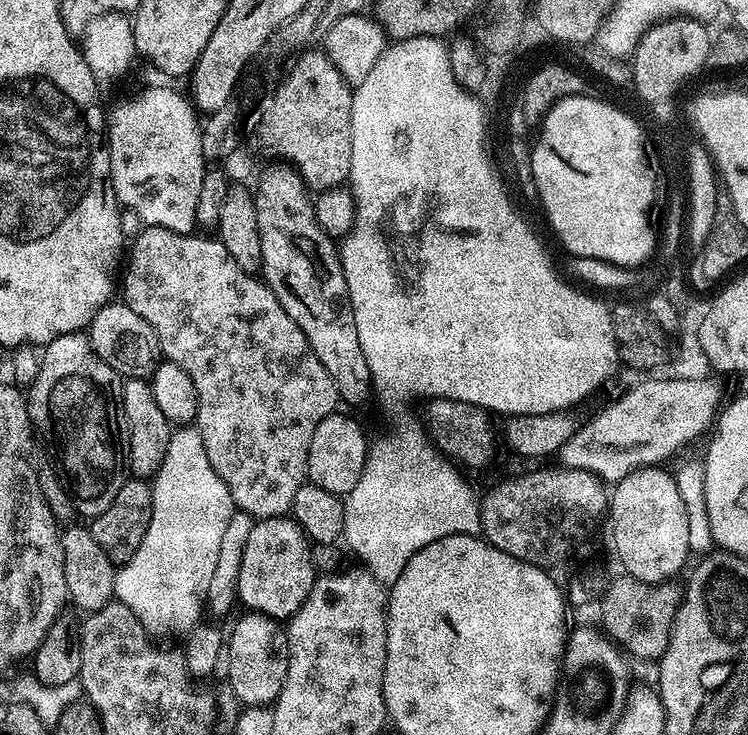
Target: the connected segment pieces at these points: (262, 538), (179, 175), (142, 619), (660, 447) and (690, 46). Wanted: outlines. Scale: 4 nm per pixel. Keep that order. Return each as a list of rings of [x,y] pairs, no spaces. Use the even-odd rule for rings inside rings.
[[[287,515],[271,516],[265,520],[256,520],[244,540],[244,549],[239,549],[238,563],[234,568],[234,592],[245,605],[245,609],[261,612],[281,622],[291,618],[306,602],[310,590],[318,579],[316,567],[312,564],[312,544],[308,535],[296,525],[296,521]]]
[[[144,88],[137,96],[118,101],[106,116],[106,147],[117,205],[138,214],[146,226],[191,233],[197,227],[198,194],[202,190],[206,161],[202,154],[201,117],[193,101],[185,93],[184,96],[172,88]]]
[[[180,426],[175,429],[168,443],[166,450],[166,458],[162,462],[162,466],[157,470],[152,485],[152,517],[150,518],[150,526],[146,530],[146,538],[142,538],[142,546],[138,546],[138,550],[134,554],[134,558],[130,558],[116,573],[116,595],[115,599],[121,604],[125,604],[132,611],[136,621],[149,637],[154,636],[180,636],[187,637],[193,628],[201,623],[200,615],[206,612],[206,597],[210,590],[210,578],[214,574],[218,563],[218,549],[221,548],[222,542],[229,539],[228,527],[232,524],[232,512],[234,513],[234,505],[230,490],[220,478],[218,474],[214,474],[214,468],[210,466],[210,460],[206,458],[206,448],[202,446],[202,438],[200,431],[194,426]]]
[[[704,377],[697,381],[682,381],[682,380],[656,380],[653,378],[647,378],[641,382],[641,384],[636,384],[633,386],[629,392],[624,392],[620,397],[617,398],[613,404],[608,404],[604,409],[601,410],[597,416],[592,416],[588,421],[583,421],[580,427],[577,427],[574,435],[563,444],[558,453],[559,461],[567,468],[582,469],[587,472],[594,473],[601,480],[615,484],[617,481],[629,475],[634,469],[640,467],[655,467],[665,463],[664,460],[668,459],[672,454],[676,453],[682,446],[686,445],[688,442],[692,441],[694,438],[698,437],[700,434],[705,434],[713,427],[714,421],[717,419],[718,413],[721,411],[722,403],[720,404],[720,399],[723,398],[724,392],[720,389],[720,384],[715,378]]]
[[[665,18],[652,25],[640,37],[630,57],[630,80],[636,83],[636,92],[644,100],[656,104],[668,100],[683,80],[688,80],[700,67],[708,63],[710,35],[703,23],[687,18]]]

